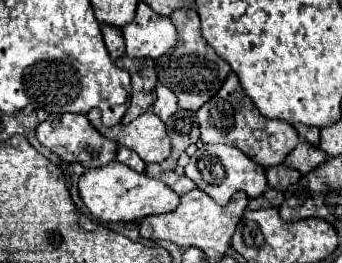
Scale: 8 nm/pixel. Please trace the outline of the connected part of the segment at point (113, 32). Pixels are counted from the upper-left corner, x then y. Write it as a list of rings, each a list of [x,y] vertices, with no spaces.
[[[101,24],[101,32],[103,32],[103,40],[105,40],[105,46],[107,46],[111,58],[117,60],[119,56],[123,56],[125,54],[125,40],[123,40],[121,30],[115,26],[109,26],[109,24]]]

